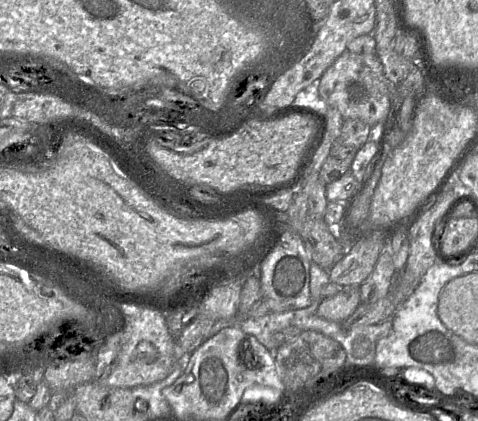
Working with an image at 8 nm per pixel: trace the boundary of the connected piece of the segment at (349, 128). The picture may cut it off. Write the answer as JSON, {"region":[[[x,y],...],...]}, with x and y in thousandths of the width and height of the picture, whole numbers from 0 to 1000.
{"region":[[[720,283],[709,325],[697,337],[690,363],[718,387],[736,390],[747,356],[776,330],[778,299],[751,283]]]}

